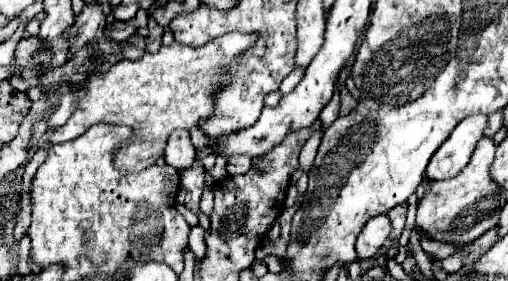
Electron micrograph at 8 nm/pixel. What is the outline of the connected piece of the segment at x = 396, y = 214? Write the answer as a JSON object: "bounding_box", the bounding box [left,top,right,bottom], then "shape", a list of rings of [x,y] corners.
{"bounding_box":[387,202,409,240],"shape":[[[405,202],[405,204],[399,204],[397,208],[391,208],[387,214],[389,214],[389,218],[391,218],[391,222],[393,222],[393,232],[391,232],[391,240],[397,240],[399,236],[401,236],[401,230],[403,230],[403,226],[405,226],[405,216],[407,216],[407,208],[409,208],[409,204]]]}

